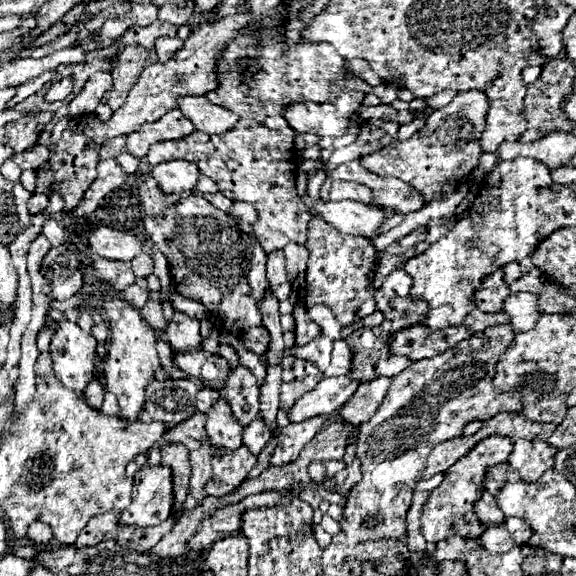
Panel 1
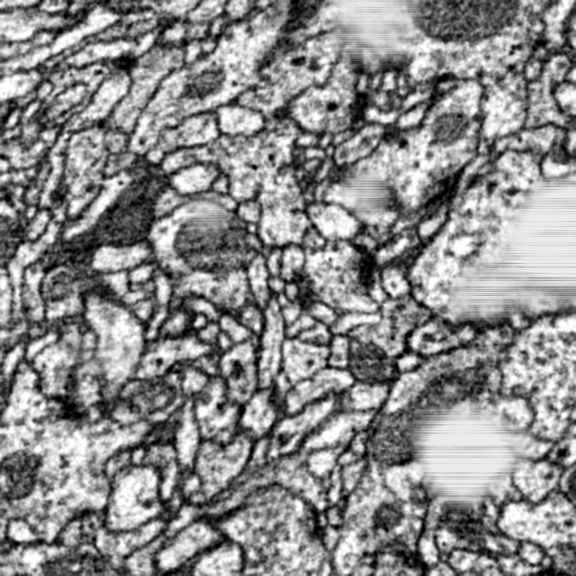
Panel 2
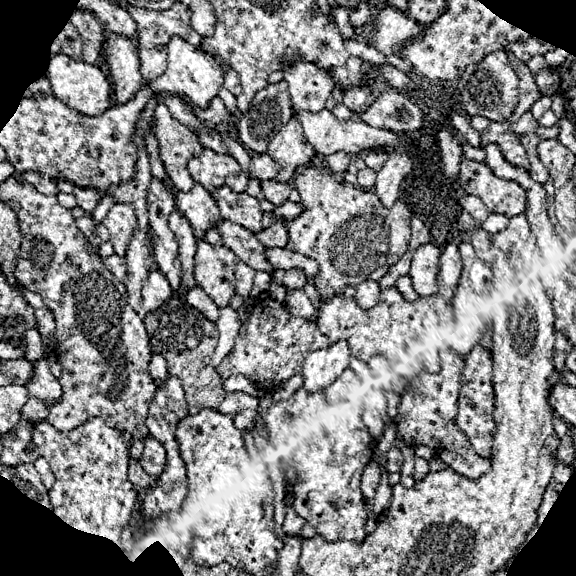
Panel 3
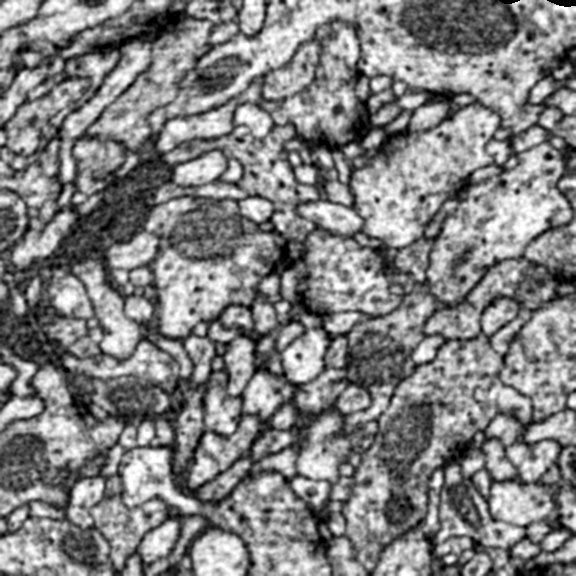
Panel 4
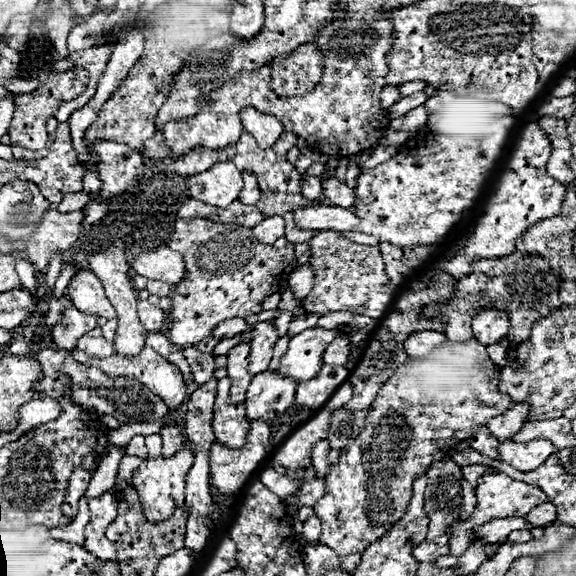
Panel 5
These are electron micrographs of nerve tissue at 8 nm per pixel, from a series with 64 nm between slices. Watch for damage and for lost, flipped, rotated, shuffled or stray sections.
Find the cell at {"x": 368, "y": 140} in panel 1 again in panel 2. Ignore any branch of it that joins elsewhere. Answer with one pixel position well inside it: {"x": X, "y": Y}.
{"x": 360, "y": 144}

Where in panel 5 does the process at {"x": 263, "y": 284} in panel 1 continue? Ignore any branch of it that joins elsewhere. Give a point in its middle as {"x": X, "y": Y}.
{"x": 265, "y": 340}

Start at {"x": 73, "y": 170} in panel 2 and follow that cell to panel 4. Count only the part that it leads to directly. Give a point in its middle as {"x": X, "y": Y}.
{"x": 100, "y": 159}

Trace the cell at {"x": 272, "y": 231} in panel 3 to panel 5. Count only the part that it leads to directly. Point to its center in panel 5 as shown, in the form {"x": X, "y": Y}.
{"x": 232, "y": 327}

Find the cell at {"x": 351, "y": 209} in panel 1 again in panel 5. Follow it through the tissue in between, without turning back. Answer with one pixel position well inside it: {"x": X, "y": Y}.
{"x": 330, "y": 218}

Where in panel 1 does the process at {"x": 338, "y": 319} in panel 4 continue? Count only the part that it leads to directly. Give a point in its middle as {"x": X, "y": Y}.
{"x": 376, "y": 320}

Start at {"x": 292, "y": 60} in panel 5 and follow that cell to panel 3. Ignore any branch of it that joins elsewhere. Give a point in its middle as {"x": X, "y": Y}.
{"x": 474, "y": 420}

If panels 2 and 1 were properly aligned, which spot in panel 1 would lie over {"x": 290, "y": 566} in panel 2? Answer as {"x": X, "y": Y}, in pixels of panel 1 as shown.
{"x": 289, "y": 564}

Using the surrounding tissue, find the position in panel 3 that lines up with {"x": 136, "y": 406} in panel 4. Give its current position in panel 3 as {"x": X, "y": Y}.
{"x": 260, "y": 110}

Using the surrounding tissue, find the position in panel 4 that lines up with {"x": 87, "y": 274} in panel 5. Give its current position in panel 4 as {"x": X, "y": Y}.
{"x": 69, "y": 279}

